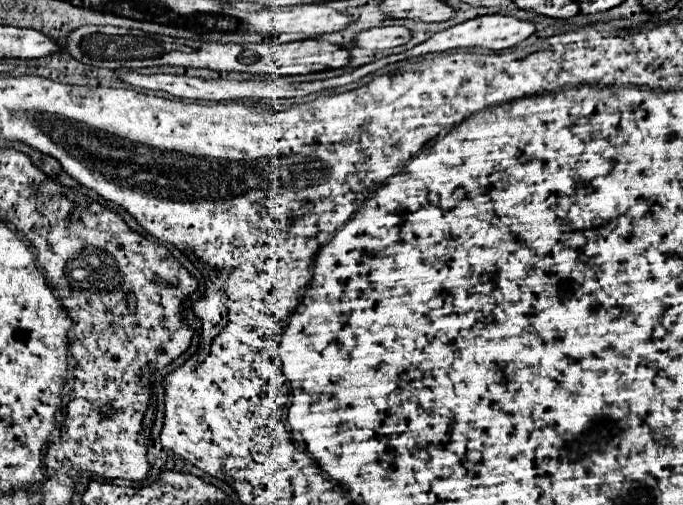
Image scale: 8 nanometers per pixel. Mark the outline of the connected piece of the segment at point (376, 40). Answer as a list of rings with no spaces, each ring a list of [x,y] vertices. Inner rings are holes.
[[[373,27],[359,31],[353,39],[353,45],[359,49],[375,51],[375,49],[389,49],[407,43],[411,37],[409,29],[405,27]]]

